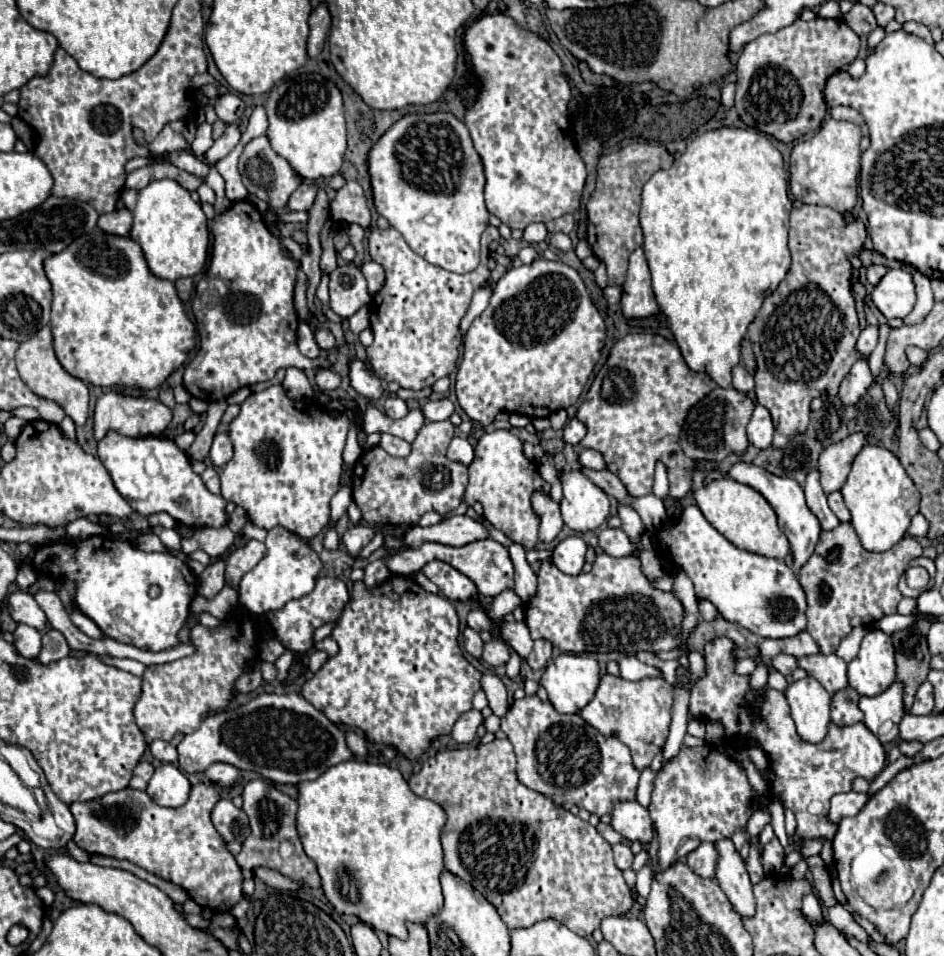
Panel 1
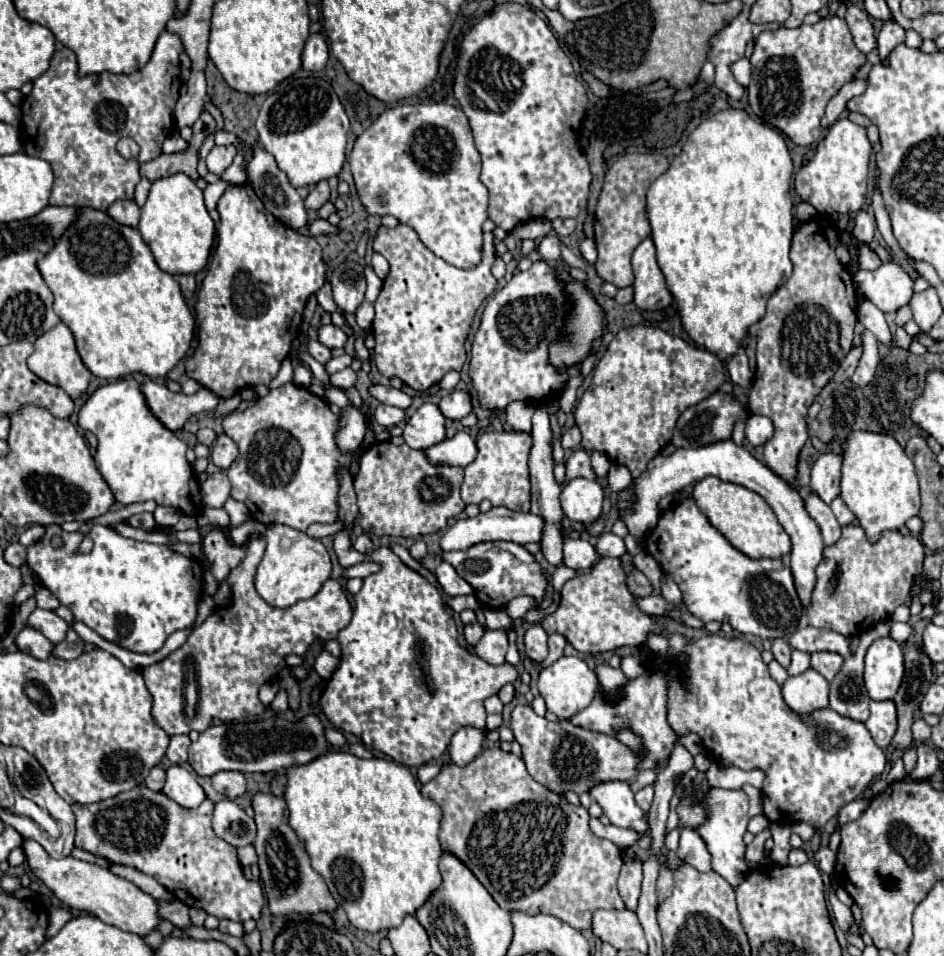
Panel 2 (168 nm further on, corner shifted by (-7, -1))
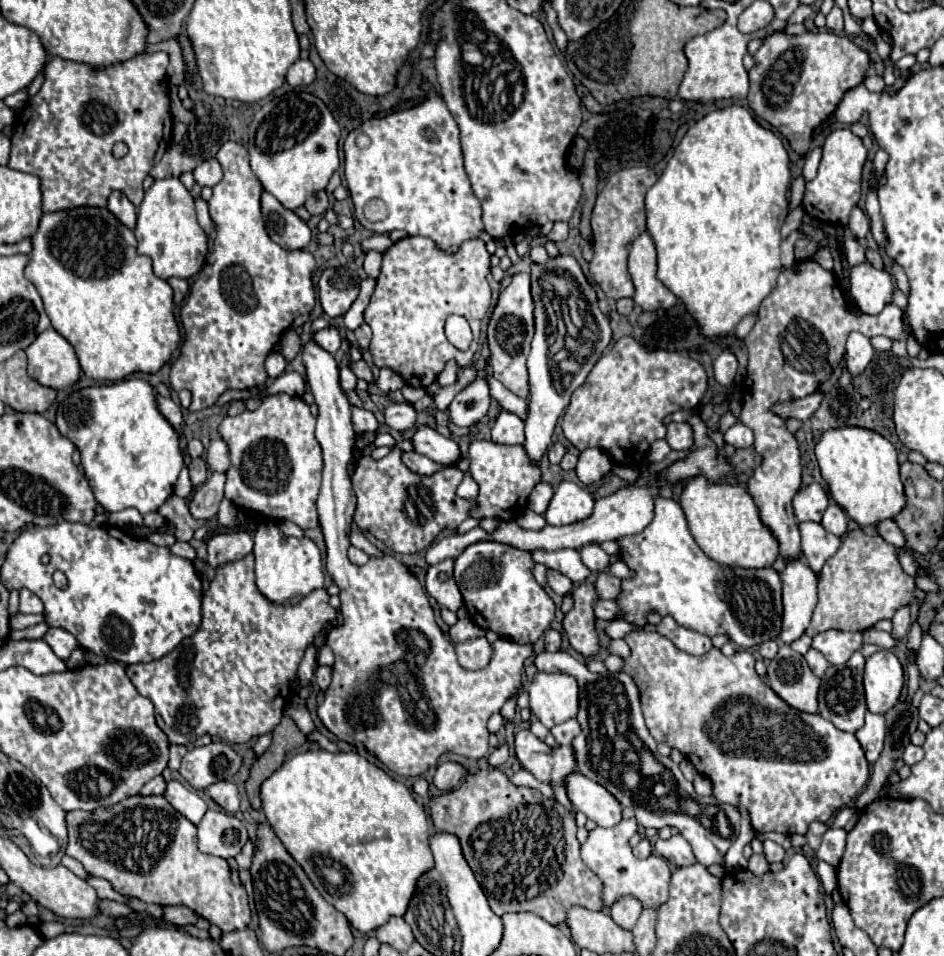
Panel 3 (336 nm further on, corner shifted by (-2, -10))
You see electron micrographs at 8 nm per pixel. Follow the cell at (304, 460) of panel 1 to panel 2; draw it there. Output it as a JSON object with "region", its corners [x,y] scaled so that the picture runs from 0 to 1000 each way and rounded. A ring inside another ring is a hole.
{"region":[[[302,401],[293,407],[287,407],[281,415],[274,415],[268,426],[243,432],[236,438],[236,449],[253,468],[253,478],[240,493],[245,503],[245,520],[260,526],[270,545],[276,545],[281,549],[300,547],[310,553],[325,555],[325,551],[332,547],[353,547],[357,543],[359,493],[370,488],[374,476],[363,474],[357,465],[355,457],[361,449],[359,436],[340,415],[332,413],[323,405]]]}

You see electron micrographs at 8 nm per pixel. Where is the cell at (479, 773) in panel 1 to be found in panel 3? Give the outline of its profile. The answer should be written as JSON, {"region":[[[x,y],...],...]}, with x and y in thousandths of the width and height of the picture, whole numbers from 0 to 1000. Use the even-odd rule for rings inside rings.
{"region":[[[515,803],[494,812],[487,824],[458,835],[456,856],[462,870],[479,870],[487,877],[492,897],[496,900],[504,921],[508,923],[519,950],[532,958],[536,954],[566,954],[583,967],[597,964],[600,952],[619,948],[623,952],[638,952],[638,925],[631,914],[614,900],[614,883],[610,879],[608,854],[589,837],[574,833],[564,824],[544,822],[532,805]]]}

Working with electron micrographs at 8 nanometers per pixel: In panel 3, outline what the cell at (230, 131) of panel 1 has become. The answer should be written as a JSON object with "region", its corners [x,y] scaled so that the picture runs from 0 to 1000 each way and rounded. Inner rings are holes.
{"region":[[[222,165],[216,172],[208,174],[206,176],[206,188],[212,195],[222,195],[222,197],[229,195],[235,188],[235,176],[233,176],[231,167],[229,165]]]}

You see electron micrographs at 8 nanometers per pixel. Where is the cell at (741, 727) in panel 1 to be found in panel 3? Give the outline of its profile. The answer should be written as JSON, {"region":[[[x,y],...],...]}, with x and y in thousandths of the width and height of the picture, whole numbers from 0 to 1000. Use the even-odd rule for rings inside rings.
{"region":[[[669,659],[661,665],[661,672],[667,676],[667,686],[661,688],[661,697],[659,703],[663,703],[665,707],[669,707],[669,711],[674,713],[676,722],[678,722],[678,732],[680,732],[680,743],[682,743],[682,753],[684,759],[689,764],[689,768],[693,770],[695,776],[706,776],[708,780],[716,782],[727,795],[731,795],[735,799],[735,803],[748,812],[754,818],[754,833],[761,835],[767,841],[775,841],[775,843],[788,843],[792,847],[794,854],[794,862],[799,866],[799,870],[828,870],[833,874],[839,872],[854,872],[856,862],[867,858],[867,860],[879,860],[886,849],[894,843],[898,843],[898,839],[903,839],[919,820],[919,797],[915,791],[915,785],[911,782],[911,776],[907,774],[905,768],[888,764],[879,753],[873,753],[869,747],[854,747],[847,745],[839,738],[835,738],[816,718],[811,718],[805,707],[799,701],[799,686],[794,682],[780,682],[775,688],[769,688],[761,678],[754,678],[752,682],[744,684],[744,686],[733,686],[729,682],[718,680],[706,665],[697,663],[697,661],[682,661],[682,659]]]}

